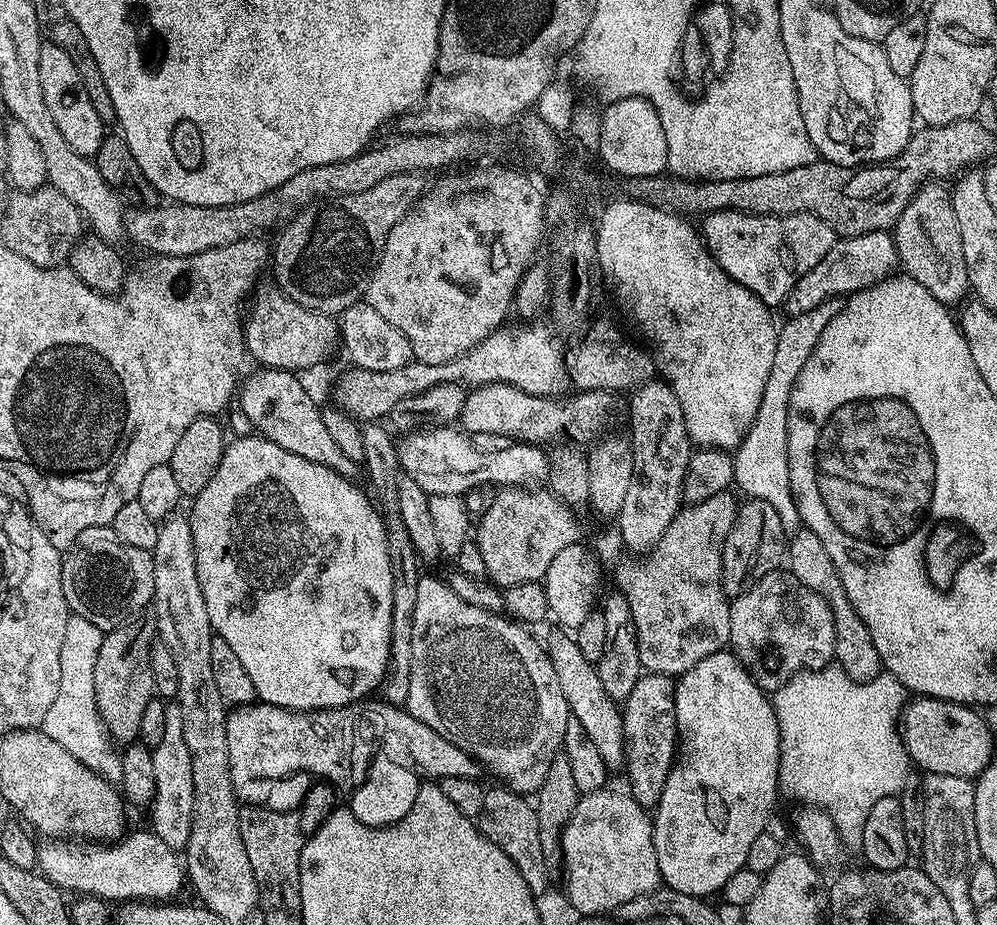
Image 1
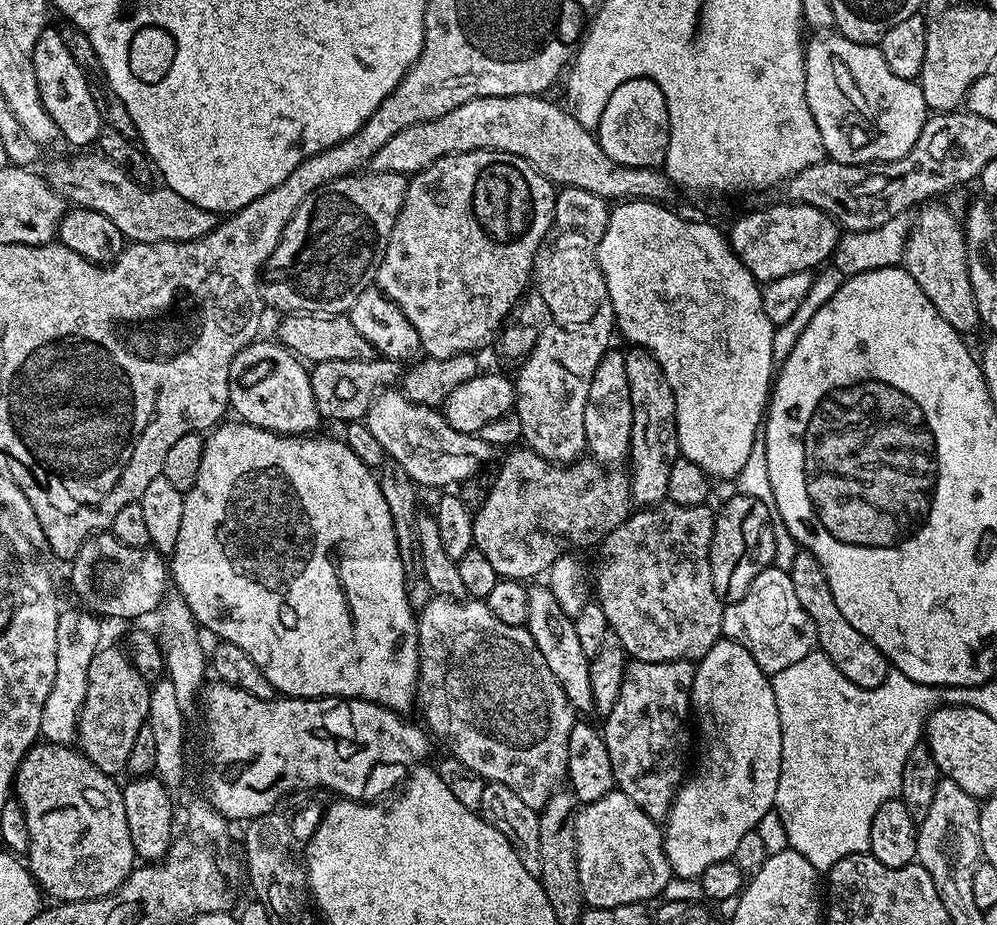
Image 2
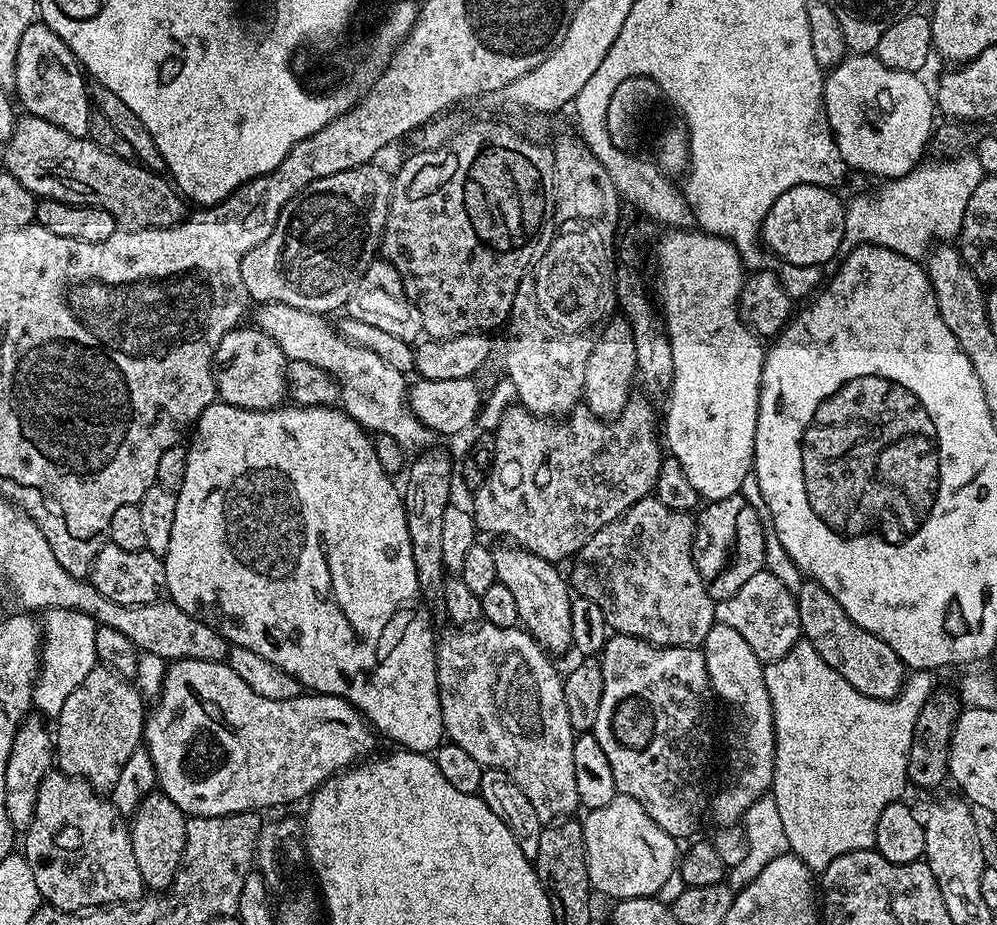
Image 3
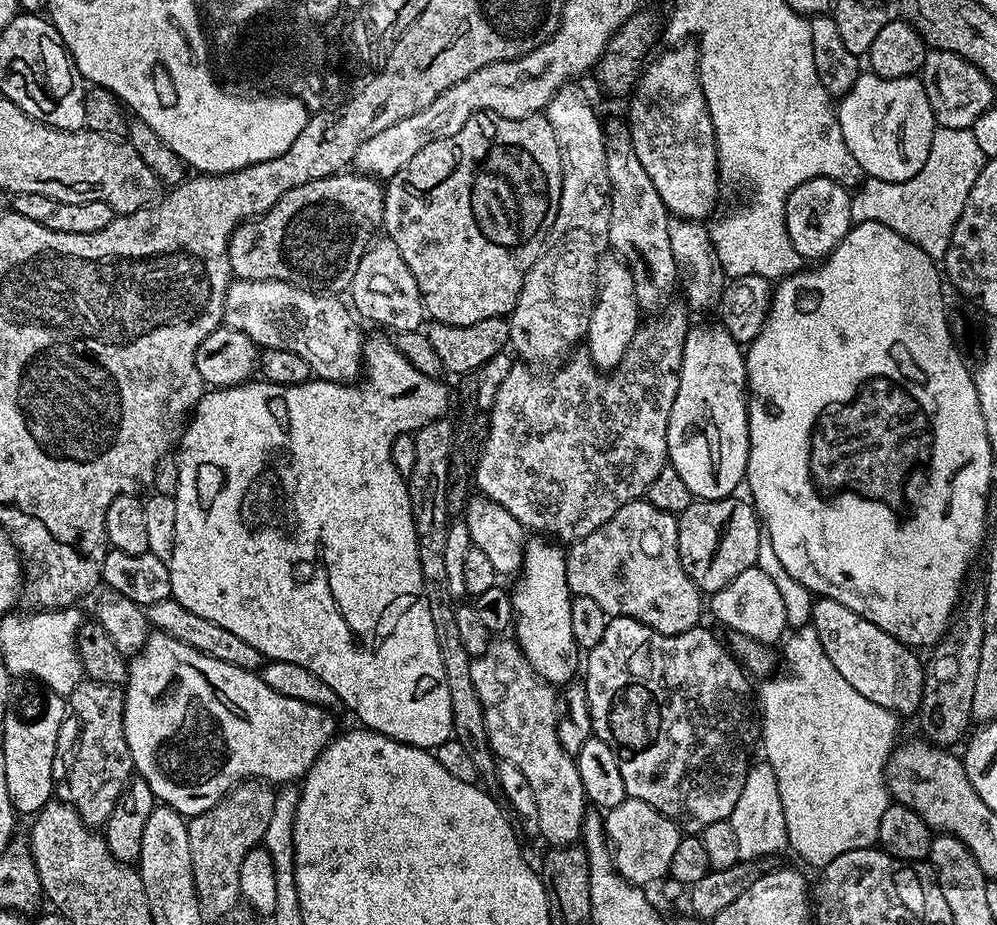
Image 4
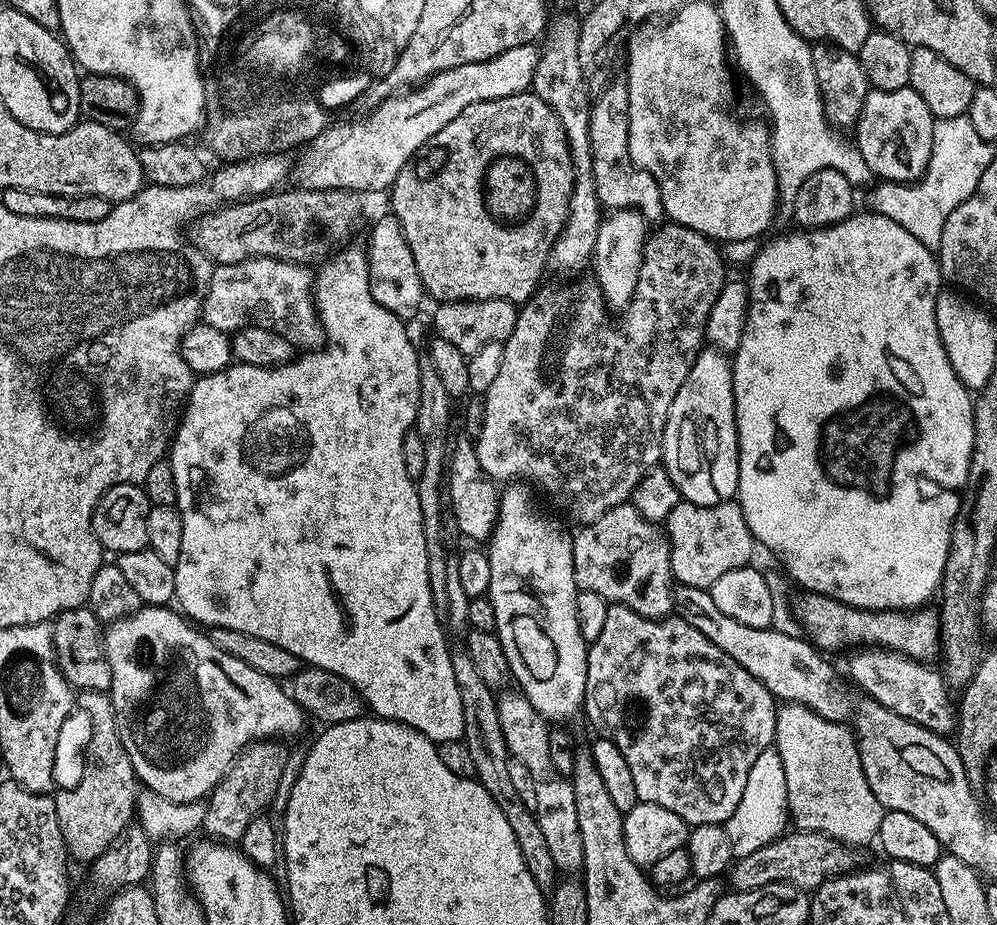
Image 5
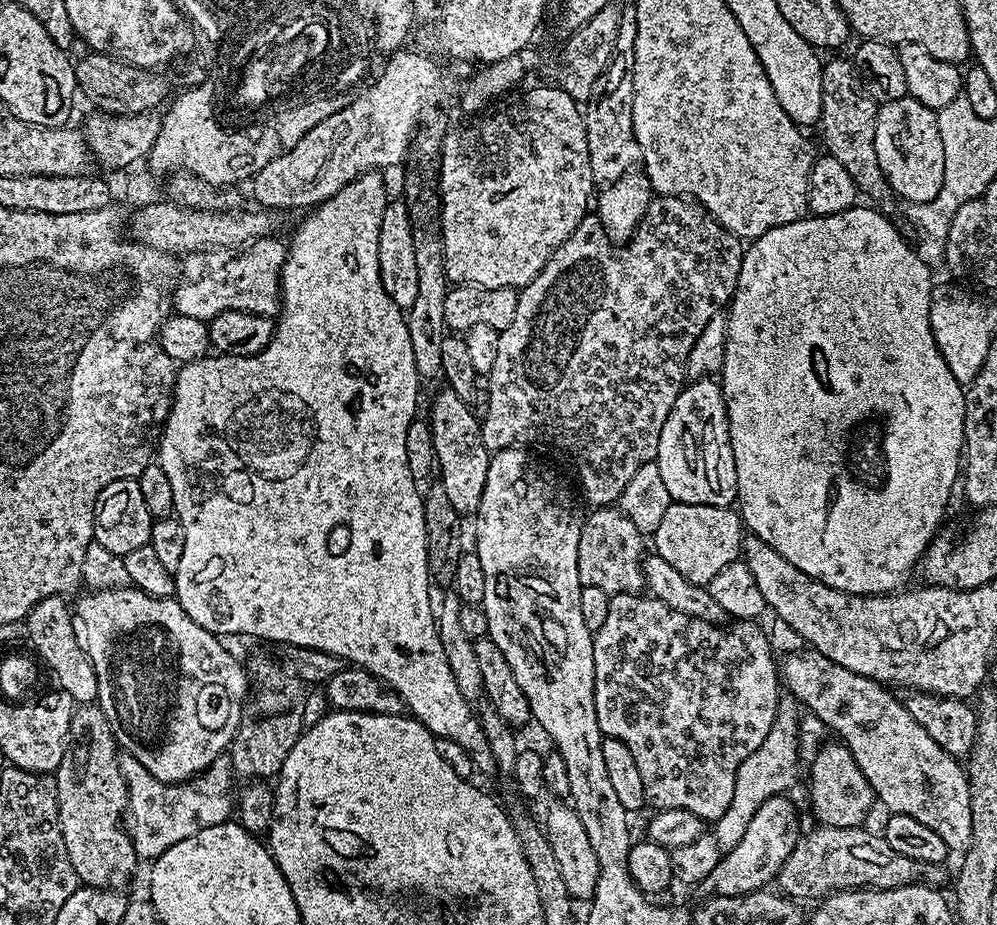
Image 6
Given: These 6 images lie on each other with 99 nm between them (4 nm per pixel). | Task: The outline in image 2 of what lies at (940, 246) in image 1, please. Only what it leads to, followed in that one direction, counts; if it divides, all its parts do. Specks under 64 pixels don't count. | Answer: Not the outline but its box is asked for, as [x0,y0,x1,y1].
[903,202,981,334]

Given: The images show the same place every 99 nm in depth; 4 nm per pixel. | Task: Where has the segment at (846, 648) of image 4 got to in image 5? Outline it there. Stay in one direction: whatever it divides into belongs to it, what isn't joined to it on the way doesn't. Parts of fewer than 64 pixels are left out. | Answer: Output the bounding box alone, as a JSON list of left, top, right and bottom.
[846,646,958,738]

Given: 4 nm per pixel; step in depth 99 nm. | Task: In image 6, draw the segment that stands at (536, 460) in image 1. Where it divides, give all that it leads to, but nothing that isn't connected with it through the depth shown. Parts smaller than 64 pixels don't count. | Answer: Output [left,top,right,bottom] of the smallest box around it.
[170,236,287,322]

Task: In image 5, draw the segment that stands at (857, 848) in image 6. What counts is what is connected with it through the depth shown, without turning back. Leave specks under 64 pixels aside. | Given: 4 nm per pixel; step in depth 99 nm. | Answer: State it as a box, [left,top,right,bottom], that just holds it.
[726,830,858,892]

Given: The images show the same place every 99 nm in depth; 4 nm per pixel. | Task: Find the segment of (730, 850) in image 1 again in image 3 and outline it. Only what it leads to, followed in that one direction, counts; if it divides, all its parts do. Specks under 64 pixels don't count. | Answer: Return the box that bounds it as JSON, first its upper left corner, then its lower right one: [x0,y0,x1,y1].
[702,623,776,826]

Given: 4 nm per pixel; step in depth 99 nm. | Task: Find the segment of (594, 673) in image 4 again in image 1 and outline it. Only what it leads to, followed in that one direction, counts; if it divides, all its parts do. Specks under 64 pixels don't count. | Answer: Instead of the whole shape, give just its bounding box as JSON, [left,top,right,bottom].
[622,674,676,810]

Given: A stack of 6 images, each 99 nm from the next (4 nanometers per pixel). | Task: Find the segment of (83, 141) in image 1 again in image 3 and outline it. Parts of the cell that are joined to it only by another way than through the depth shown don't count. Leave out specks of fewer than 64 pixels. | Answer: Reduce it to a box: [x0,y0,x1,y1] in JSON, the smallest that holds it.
[14,22,94,137]

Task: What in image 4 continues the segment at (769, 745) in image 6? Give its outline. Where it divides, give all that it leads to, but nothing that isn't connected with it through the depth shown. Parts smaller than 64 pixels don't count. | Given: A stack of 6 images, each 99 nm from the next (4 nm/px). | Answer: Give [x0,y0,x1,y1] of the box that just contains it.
[730,762,788,862]

